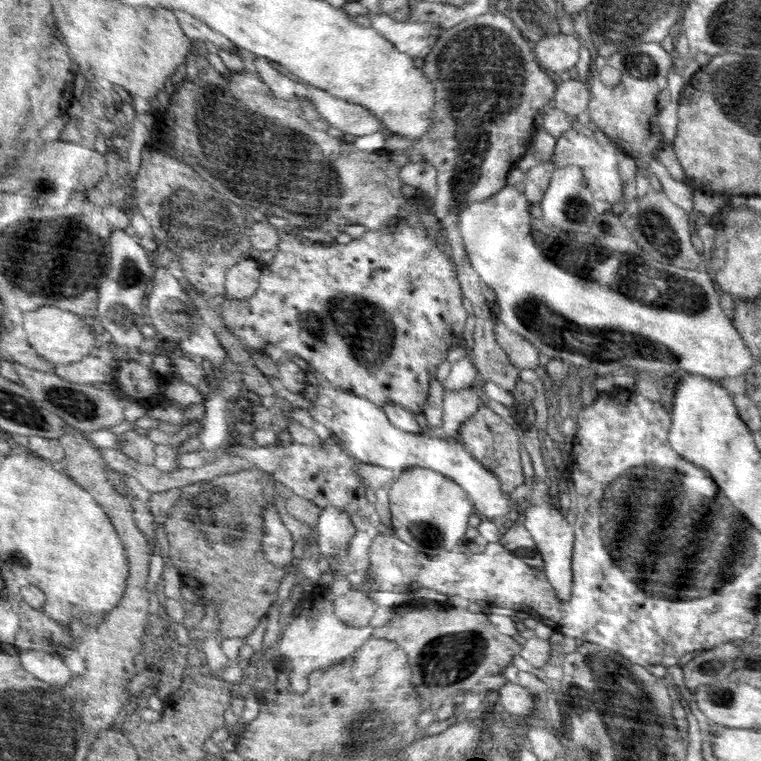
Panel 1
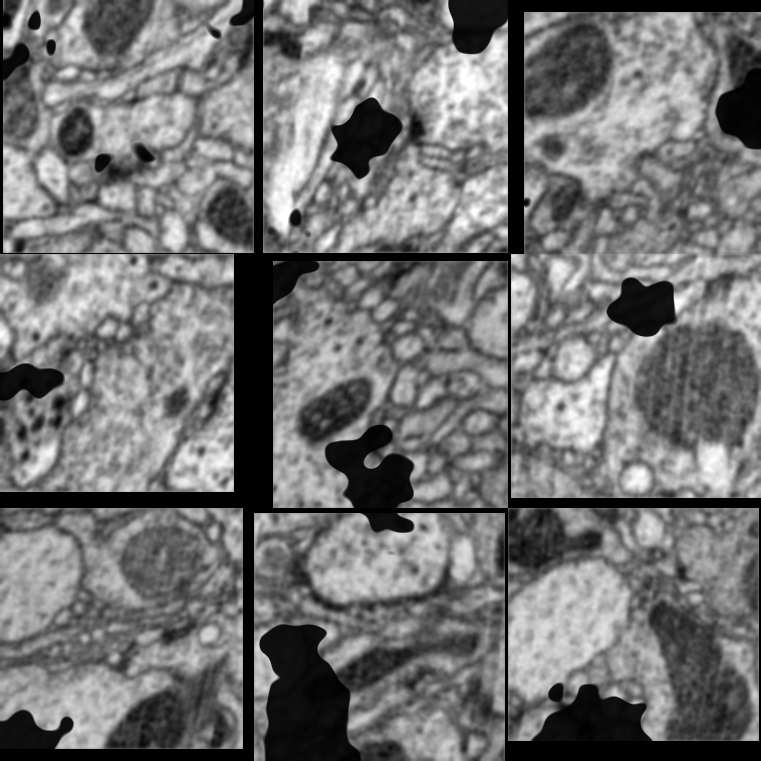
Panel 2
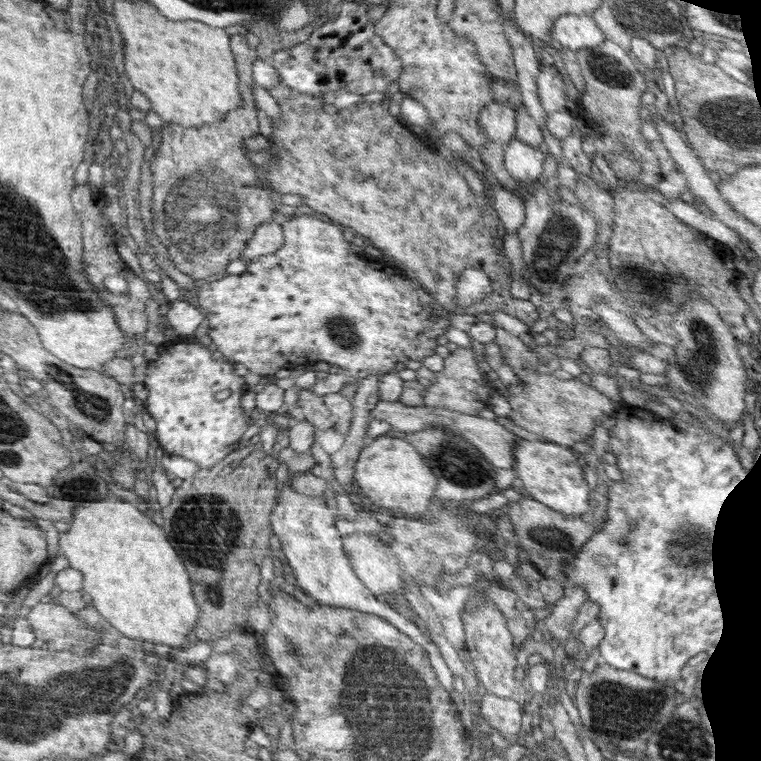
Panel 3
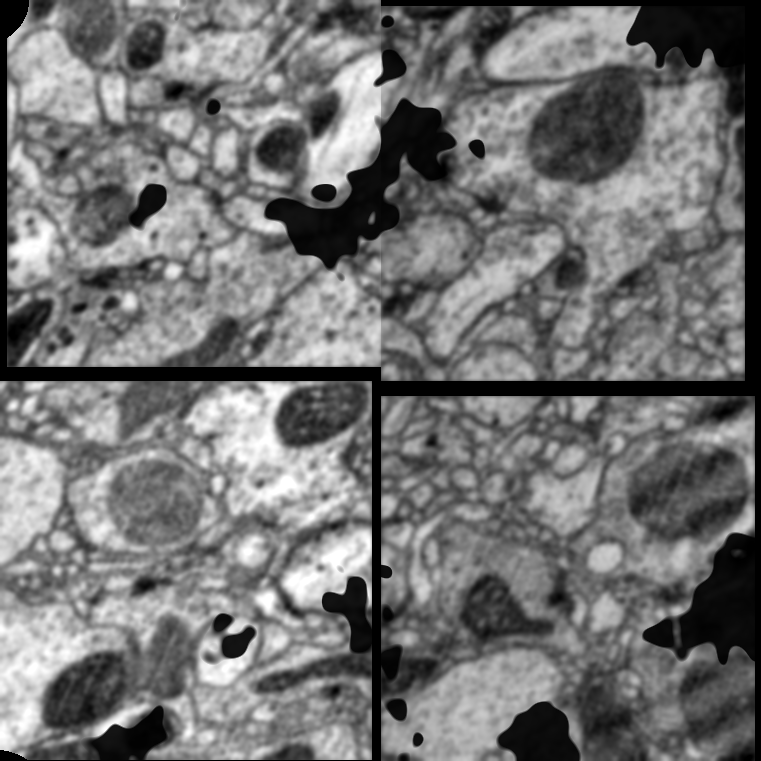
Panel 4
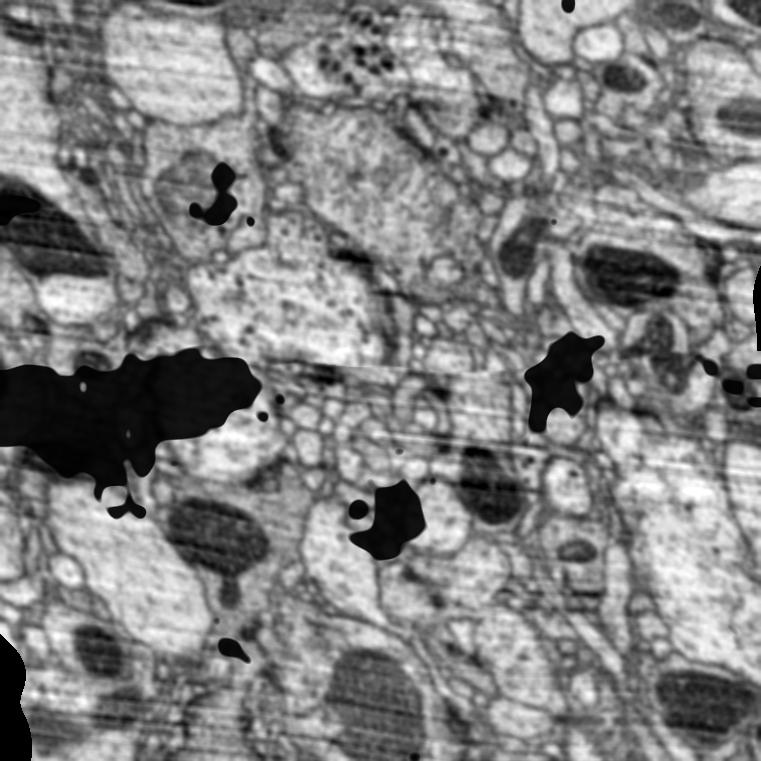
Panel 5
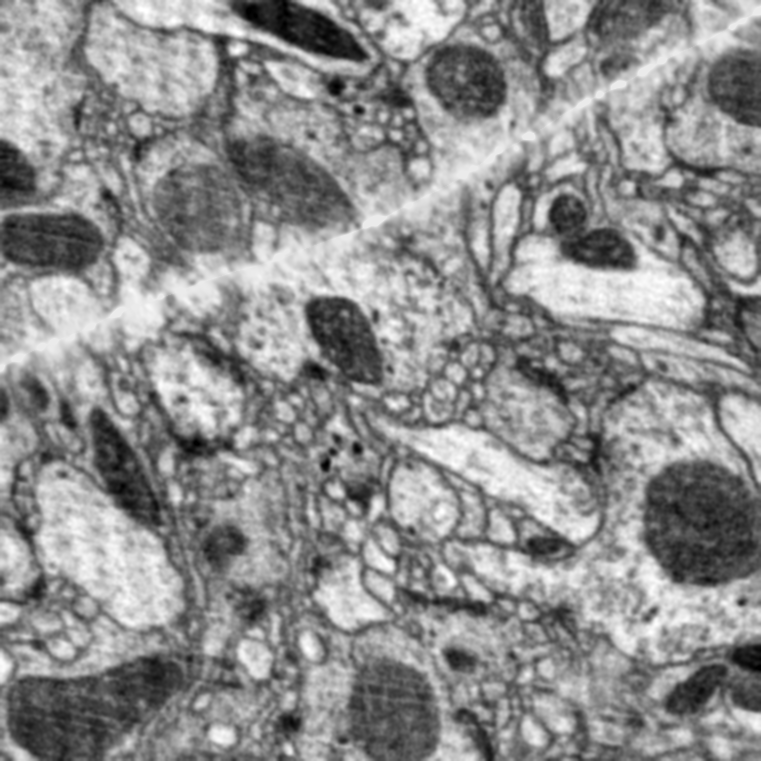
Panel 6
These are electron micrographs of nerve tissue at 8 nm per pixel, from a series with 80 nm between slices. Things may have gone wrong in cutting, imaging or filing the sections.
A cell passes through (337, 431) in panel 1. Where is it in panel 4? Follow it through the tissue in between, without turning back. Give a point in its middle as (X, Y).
(510, 256)

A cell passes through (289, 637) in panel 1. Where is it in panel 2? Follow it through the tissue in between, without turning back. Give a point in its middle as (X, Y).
(559, 414)

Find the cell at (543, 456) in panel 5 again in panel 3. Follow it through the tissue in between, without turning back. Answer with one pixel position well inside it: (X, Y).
(494, 441)

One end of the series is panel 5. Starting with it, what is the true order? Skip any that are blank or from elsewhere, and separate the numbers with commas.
5, 3, 2, 4, 6, 1

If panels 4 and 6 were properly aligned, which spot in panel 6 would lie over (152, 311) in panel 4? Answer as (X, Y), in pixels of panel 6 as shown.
(374, 154)

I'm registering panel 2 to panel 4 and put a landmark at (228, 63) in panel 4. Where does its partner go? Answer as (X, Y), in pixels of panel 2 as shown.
(160, 132)

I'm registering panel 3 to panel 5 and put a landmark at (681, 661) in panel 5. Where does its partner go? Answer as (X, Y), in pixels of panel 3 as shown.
(606, 666)

